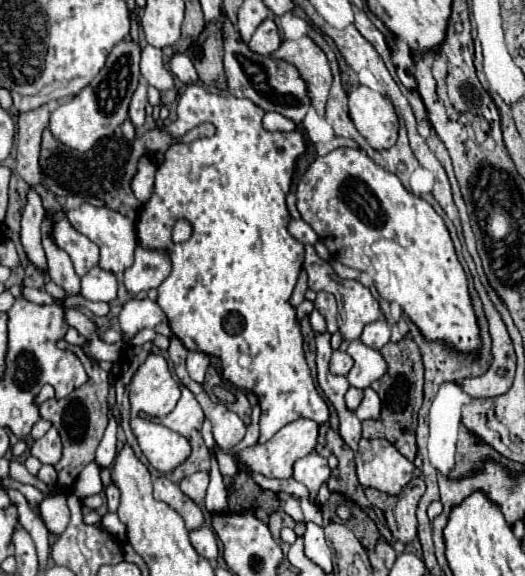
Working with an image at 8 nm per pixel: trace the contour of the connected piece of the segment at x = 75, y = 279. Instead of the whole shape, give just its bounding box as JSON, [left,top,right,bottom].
[43,220,81,296]

